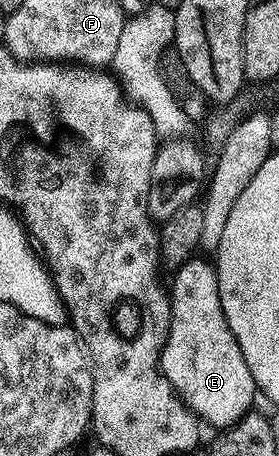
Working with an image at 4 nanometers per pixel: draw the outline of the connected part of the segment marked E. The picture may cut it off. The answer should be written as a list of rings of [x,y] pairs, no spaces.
[[[194,258],[176,269],[172,276],[173,288],[168,289],[171,322],[165,348],[161,351],[161,372],[198,421],[206,425],[214,424],[220,430],[228,430],[250,412],[254,407],[253,399],[258,399],[259,393],[255,378],[251,378],[251,370],[247,370],[243,350],[239,350],[239,342],[235,342],[235,334],[231,334],[231,326],[227,326],[227,318],[223,314],[219,298],[217,269],[210,261],[208,264],[205,260]]]

